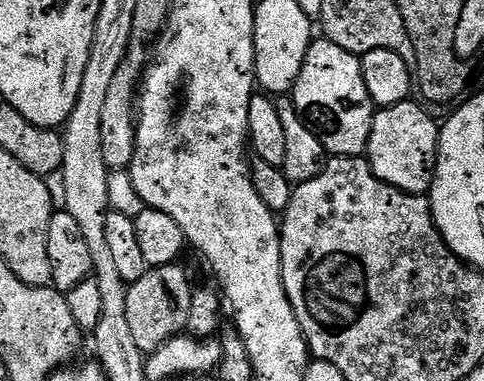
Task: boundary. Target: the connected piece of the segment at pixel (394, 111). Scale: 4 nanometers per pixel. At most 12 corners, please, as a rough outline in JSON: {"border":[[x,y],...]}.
{"border":[[408,98],[376,111],[365,158],[384,184],[430,193],[439,130]]}

